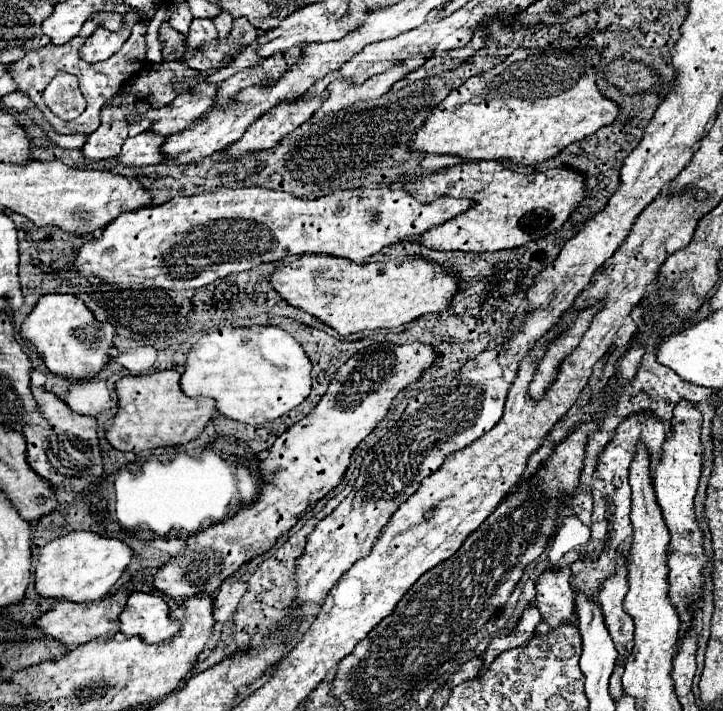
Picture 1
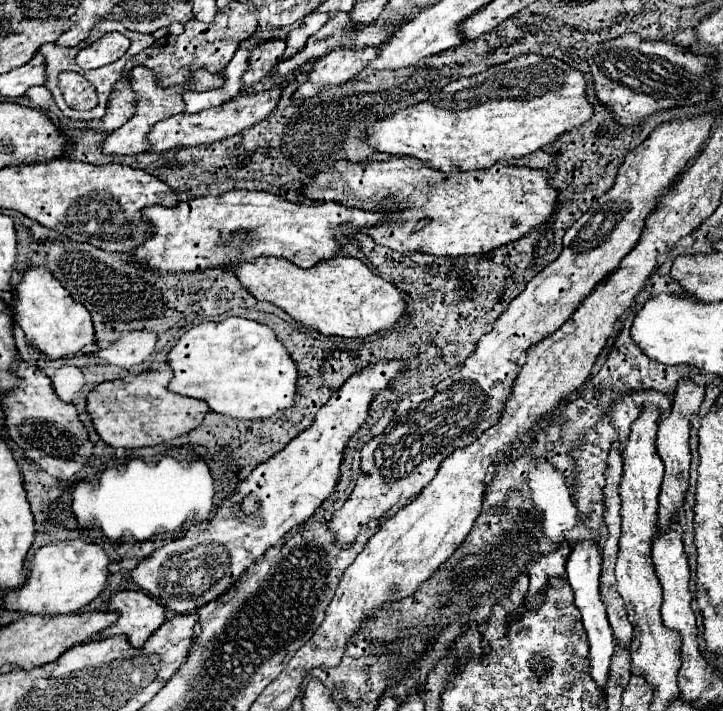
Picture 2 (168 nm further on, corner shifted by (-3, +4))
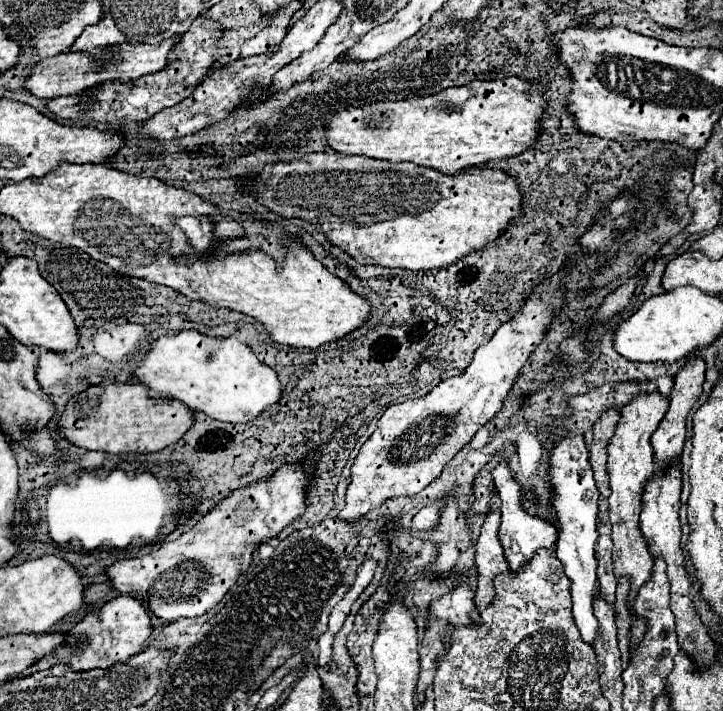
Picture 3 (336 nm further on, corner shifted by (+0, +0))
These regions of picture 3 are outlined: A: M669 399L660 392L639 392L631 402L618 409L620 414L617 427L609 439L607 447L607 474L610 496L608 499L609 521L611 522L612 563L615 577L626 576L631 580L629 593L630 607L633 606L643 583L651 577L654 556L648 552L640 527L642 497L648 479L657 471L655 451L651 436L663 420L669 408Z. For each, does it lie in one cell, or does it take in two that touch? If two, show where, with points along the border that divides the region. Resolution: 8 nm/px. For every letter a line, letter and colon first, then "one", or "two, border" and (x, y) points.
A: one

